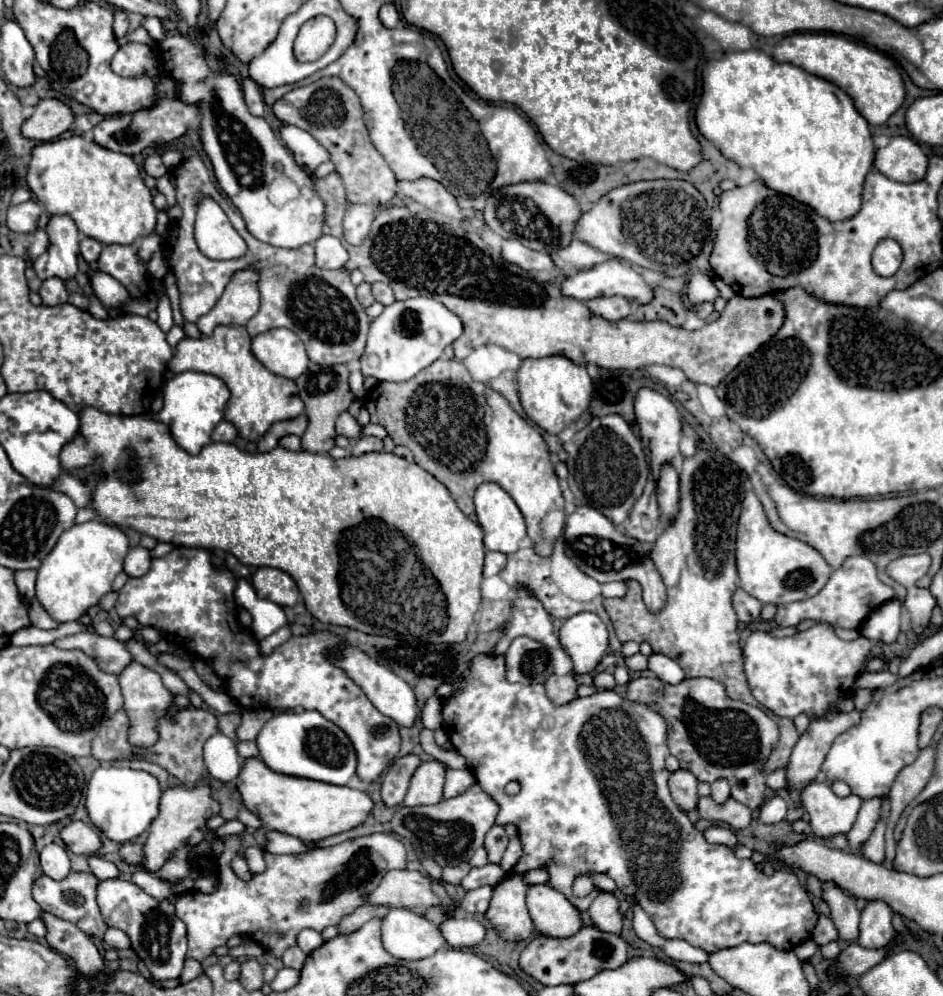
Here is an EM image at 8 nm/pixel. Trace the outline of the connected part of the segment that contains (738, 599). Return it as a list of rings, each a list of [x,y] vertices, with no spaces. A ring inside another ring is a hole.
[[[736,590],[734,592],[734,598],[732,598],[732,606],[738,614],[738,620],[748,624],[752,620],[758,620],[760,618],[760,610],[762,610],[762,602],[752,598],[750,594],[746,594],[744,590]]]

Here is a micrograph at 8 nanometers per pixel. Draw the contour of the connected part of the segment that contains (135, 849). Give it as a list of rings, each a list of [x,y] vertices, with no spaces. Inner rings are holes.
[[[132,842],[122,844],[120,858],[124,862],[128,862],[128,864],[140,864],[140,860],[142,860],[142,846],[140,844],[132,844]]]

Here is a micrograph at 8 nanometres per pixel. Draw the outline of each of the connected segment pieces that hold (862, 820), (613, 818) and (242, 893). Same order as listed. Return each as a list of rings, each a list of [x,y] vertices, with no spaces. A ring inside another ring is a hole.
[[[868,798],[862,802],[862,808],[858,812],[858,818],[852,826],[852,830],[846,834],[846,838],[850,840],[850,846],[854,852],[858,852],[860,844],[870,836],[870,832],[874,830],[876,820],[880,818],[880,798]]]
[[[478,654],[476,658],[472,658],[472,662],[468,664],[468,668],[464,670],[464,674],[460,674],[460,678],[456,682],[446,682],[444,686],[438,686],[436,690],[436,696],[442,700],[442,728],[444,732],[450,736],[450,742],[454,746],[454,750],[458,750],[464,758],[466,758],[466,764],[470,768],[470,772],[474,774],[476,782],[480,784],[480,788],[500,806],[500,812],[496,816],[496,824],[504,826],[504,824],[514,824],[518,828],[518,836],[520,836],[520,842],[522,842],[522,848],[524,848],[524,854],[522,858],[518,860],[518,864],[512,868],[512,874],[506,876],[504,880],[500,880],[492,892],[492,900],[490,900],[490,906],[488,910],[484,912],[484,918],[494,926],[494,930],[498,932],[498,936],[502,936],[504,940],[510,940],[510,942],[518,942],[518,940],[526,940],[534,934],[534,922],[530,920],[530,914],[528,914],[528,908],[526,908],[526,892],[528,892],[528,884],[524,880],[524,876],[530,872],[530,870],[536,870],[536,868],[544,868],[550,876],[548,880],[548,886],[552,886],[554,890],[562,892],[574,906],[578,906],[580,910],[588,910],[588,906],[592,904],[594,896],[598,894],[596,890],[590,892],[588,896],[584,898],[574,898],[572,894],[572,882],[576,876],[580,874],[596,874],[596,872],[604,872],[608,874],[618,890],[624,890],[624,888],[630,888],[630,896],[636,896],[638,894],[638,902],[642,906],[642,910],[650,916],[650,920],[656,924],[658,928],[658,934],[664,936],[664,938],[680,938],[680,940],[686,940],[688,944],[696,946],[696,948],[702,948],[706,950],[708,954],[714,954],[716,950],[724,950],[724,948],[734,948],[742,942],[770,942],[772,946],[780,948],[780,950],[790,950],[794,948],[796,944],[804,942],[806,938],[810,938],[816,922],[818,922],[818,912],[814,910],[810,898],[808,898],[808,892],[806,888],[800,884],[798,876],[792,872],[792,870],[778,870],[774,876],[766,876],[764,872],[756,870],[754,862],[752,860],[740,860],[736,858],[734,850],[728,848],[728,846],[720,846],[720,844],[710,844],[704,834],[700,830],[696,830],[696,826],[690,822],[690,818],[686,816],[684,810],[680,810],[676,806],[676,802],[672,800],[670,796],[670,790],[668,790],[668,770],[664,766],[664,760],[668,756],[668,746],[666,746],[666,722],[660,714],[656,714],[650,706],[644,706],[644,704],[636,704],[636,702],[626,702],[624,698],[620,698],[614,690],[602,690],[602,692],[596,692],[588,698],[576,698],[572,700],[570,704],[566,706],[554,706],[546,694],[544,694],[544,686],[542,684],[512,684],[506,680],[504,676],[504,656],[502,654]],[[510,780],[518,780],[520,782],[520,792],[510,796],[504,792],[504,786],[510,782]]]
[[[370,834],[302,854],[264,854],[266,870],[252,874],[250,880],[242,880],[230,866],[232,847],[237,847],[237,843],[242,843],[238,835],[224,839],[224,852],[218,858],[218,888],[212,894],[190,890],[174,902],[176,916],[188,928],[188,958],[204,960],[214,948],[226,945],[234,934],[246,934],[270,954],[282,958],[286,948],[296,946],[300,930],[312,928],[322,932],[326,926],[338,926],[344,916],[364,904],[364,894],[376,890],[388,870],[406,868],[406,848],[394,834]]]

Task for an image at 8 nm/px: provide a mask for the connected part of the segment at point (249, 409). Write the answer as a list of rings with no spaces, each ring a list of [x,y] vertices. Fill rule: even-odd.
[[[218,326],[212,336],[202,336],[200,340],[186,338],[176,346],[168,370],[174,374],[192,370],[218,376],[226,382],[232,396],[224,412],[224,420],[232,422],[238,434],[248,442],[258,442],[276,422],[294,420],[304,414],[304,402],[298,394],[294,380],[272,374],[258,362],[250,352],[250,334],[244,326]],[[234,336],[234,338],[232,338]],[[236,342],[236,344],[234,344]]]

